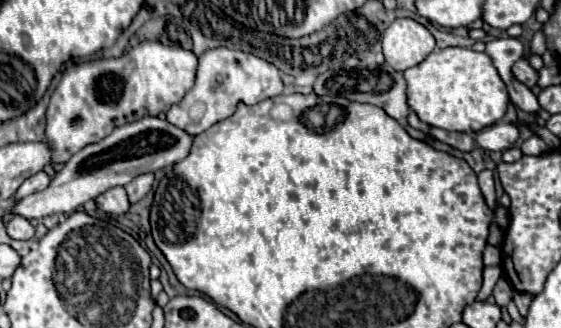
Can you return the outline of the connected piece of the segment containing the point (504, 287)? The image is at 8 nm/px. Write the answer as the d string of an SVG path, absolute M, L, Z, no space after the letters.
M504 276L504 278L500 278L500 282L494 286L494 292L492 292L492 296L494 296L494 300L496 300L496 304L498 306L506 306L506 302L510 300L510 296L512 296L512 286L510 286L510 282L508 282L508 278Z

